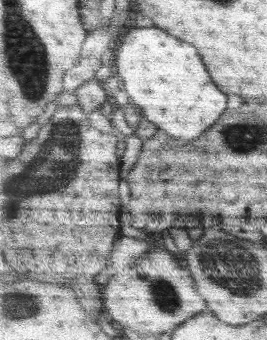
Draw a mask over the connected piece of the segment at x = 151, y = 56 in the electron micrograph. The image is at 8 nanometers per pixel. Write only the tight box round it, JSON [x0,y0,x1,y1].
[112,26,229,141]

